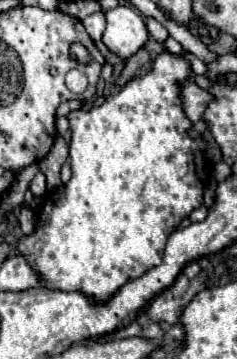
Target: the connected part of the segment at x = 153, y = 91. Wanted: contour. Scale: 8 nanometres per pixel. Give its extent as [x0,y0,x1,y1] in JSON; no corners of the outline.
[16,53,206,301]

